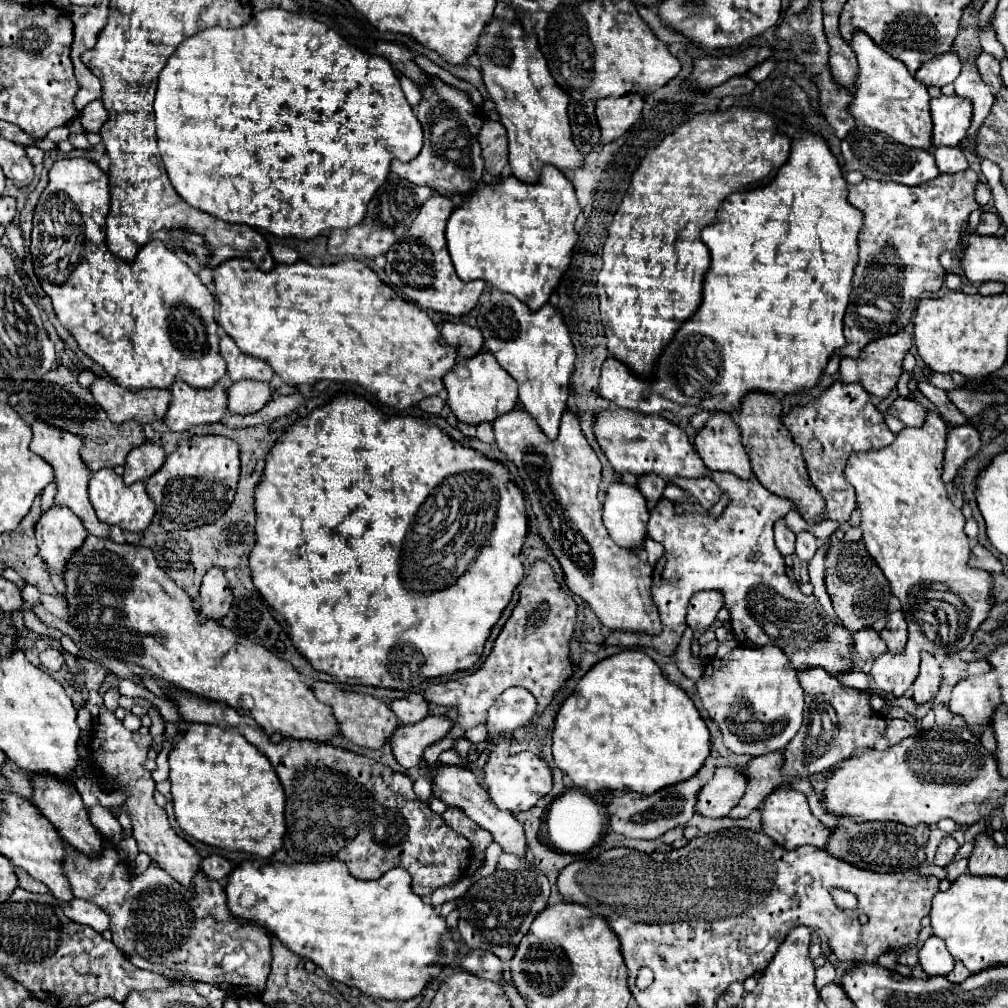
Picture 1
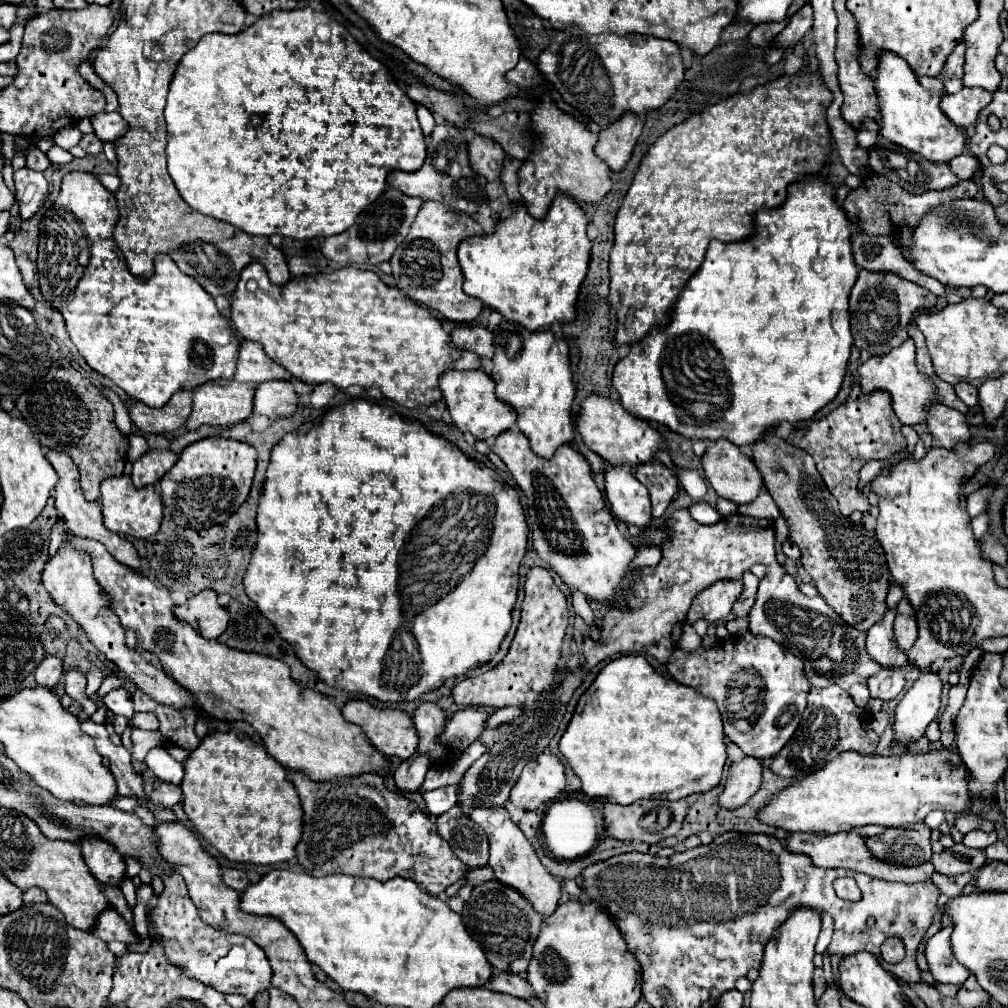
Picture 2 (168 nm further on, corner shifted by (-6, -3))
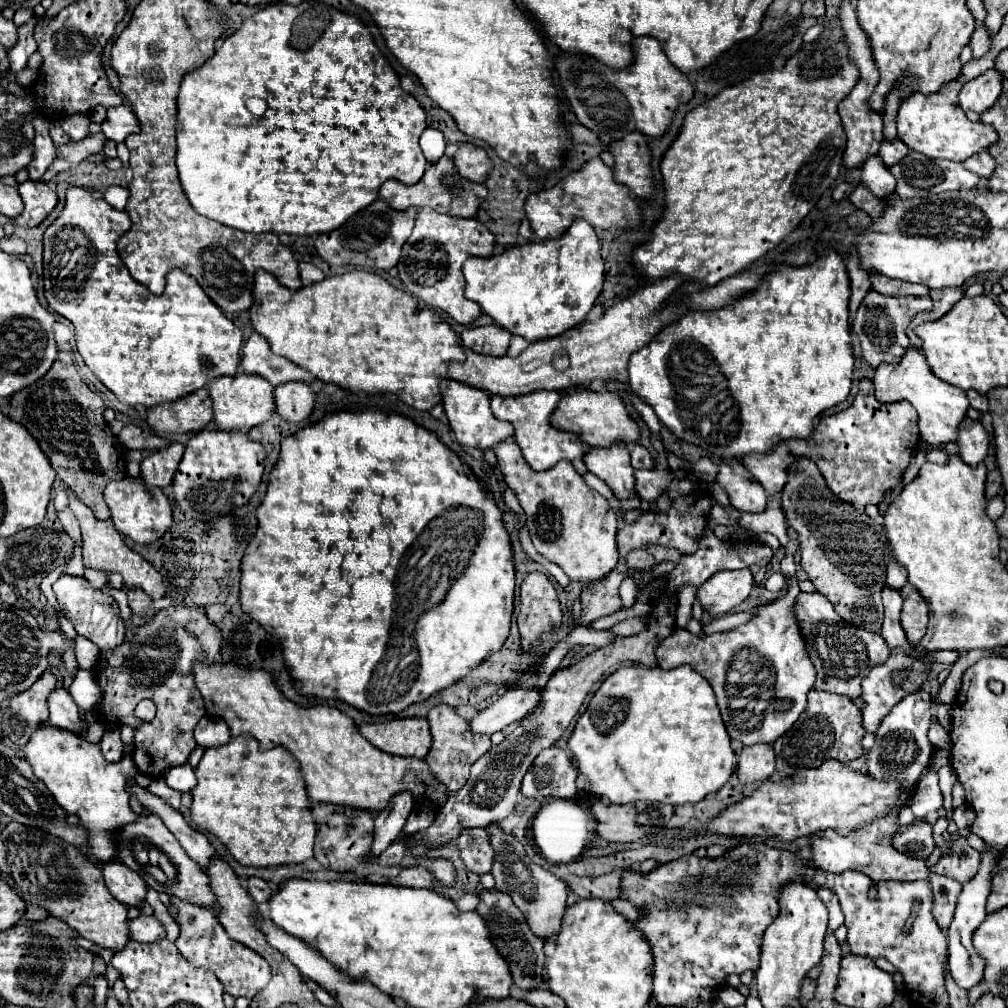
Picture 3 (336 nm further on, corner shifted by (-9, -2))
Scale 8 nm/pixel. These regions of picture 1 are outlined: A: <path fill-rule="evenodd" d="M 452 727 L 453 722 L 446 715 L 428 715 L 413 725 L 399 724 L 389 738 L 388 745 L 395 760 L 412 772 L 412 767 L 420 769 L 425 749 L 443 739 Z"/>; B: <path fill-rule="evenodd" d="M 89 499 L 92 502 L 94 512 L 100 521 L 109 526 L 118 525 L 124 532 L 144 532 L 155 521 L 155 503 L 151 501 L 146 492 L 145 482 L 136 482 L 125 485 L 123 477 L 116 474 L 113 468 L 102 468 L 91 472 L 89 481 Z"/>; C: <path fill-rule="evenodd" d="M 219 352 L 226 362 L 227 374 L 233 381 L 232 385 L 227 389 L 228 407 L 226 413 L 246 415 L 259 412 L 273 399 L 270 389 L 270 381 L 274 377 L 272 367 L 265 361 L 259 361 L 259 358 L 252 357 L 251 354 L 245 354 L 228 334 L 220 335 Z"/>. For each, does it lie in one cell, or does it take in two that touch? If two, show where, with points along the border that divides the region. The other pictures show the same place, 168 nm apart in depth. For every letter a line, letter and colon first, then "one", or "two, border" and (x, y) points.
A: one
B: one
C: two, border (233, 382), (243, 378), (269, 382)

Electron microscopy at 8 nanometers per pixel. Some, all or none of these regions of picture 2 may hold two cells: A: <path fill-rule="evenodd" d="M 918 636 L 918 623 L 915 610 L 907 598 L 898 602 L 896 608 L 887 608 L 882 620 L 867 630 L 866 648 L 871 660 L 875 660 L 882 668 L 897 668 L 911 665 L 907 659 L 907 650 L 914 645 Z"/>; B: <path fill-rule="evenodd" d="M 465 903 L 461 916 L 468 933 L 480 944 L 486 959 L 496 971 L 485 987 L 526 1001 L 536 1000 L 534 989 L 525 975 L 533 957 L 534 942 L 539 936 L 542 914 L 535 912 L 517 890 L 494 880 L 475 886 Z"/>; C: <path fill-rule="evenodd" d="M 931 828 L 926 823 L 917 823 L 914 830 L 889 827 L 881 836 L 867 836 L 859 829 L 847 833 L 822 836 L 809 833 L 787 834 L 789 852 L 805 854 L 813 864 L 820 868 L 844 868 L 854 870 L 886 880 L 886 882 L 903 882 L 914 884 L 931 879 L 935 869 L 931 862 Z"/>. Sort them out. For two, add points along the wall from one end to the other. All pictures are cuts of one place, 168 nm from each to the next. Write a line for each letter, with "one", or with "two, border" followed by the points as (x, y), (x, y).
A: two, border (895, 608), (892, 623), (893, 639), (902, 650), (906, 651)
B: two, border (496, 972), (509, 971), (521, 974), (524, 977)
C: two, border (869, 837), (866, 846), (883, 861), (898, 865), (916, 865), (930, 861)

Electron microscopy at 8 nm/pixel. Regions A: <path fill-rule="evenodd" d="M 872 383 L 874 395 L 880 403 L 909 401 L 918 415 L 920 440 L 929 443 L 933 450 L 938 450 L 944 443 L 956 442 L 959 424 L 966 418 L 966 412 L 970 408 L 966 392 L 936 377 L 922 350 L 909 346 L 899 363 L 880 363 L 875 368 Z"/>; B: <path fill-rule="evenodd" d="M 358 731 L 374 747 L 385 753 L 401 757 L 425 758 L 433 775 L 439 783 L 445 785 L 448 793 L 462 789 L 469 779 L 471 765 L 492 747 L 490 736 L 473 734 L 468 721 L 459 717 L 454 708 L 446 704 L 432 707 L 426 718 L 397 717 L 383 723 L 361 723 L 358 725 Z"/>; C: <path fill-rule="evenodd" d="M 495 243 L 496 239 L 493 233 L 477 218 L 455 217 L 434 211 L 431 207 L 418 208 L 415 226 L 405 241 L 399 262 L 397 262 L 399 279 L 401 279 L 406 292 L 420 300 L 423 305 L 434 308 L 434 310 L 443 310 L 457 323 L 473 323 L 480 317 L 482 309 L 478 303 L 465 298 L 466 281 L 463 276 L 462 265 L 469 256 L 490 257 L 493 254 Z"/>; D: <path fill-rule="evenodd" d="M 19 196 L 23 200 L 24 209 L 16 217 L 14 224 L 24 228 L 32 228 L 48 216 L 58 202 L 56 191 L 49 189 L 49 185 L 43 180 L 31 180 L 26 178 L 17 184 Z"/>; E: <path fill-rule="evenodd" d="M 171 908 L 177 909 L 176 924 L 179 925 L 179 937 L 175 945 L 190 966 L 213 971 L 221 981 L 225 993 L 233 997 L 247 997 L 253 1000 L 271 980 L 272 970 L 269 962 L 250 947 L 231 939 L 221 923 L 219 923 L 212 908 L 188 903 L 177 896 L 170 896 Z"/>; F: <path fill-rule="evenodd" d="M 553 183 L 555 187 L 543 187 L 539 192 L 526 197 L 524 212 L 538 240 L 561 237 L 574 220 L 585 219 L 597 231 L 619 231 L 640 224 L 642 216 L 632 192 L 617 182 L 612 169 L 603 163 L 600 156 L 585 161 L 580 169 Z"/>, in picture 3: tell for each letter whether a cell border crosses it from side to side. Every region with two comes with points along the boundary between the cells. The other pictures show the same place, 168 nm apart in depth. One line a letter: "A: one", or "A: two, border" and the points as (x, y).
A: one
B: two, border (426, 717), (431, 743), (424, 757)
C: one
D: one
E: one
F: one

